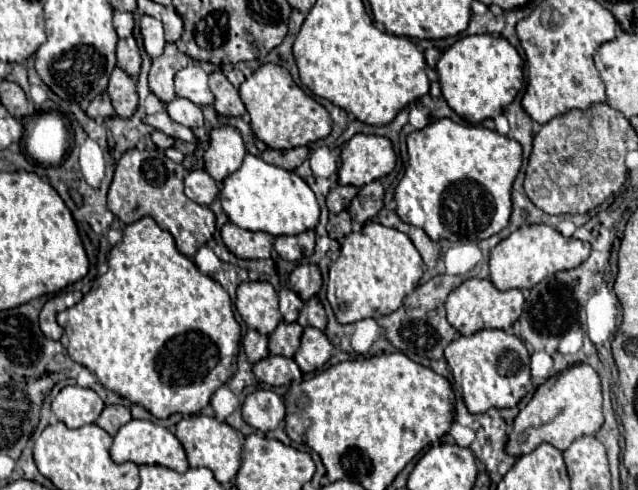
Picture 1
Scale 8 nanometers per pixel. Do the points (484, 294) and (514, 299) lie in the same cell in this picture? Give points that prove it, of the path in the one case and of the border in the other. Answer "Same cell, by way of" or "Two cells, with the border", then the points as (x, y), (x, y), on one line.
Same cell, by way of (516, 297)

